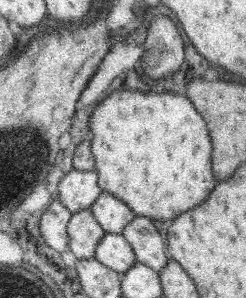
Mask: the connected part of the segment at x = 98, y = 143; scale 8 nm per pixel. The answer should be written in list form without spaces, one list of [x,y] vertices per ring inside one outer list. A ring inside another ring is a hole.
[[[130,84],[121,89],[123,91],[115,91],[109,97],[102,96],[88,120],[89,129],[93,133],[90,146],[99,187],[124,201],[137,216],[170,222],[179,213],[203,203],[215,187],[207,123],[195,111],[191,101],[183,95],[151,91],[143,93],[141,90],[133,89]]]

